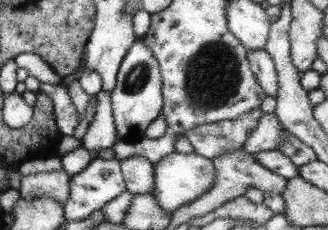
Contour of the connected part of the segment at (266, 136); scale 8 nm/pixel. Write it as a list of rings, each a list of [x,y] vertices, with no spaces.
[[[264,113],[262,120],[257,121],[255,128],[251,130],[250,139],[243,143],[242,150],[254,155],[261,151],[275,150],[279,148],[279,136],[283,132],[282,125],[277,123],[273,113]]]

